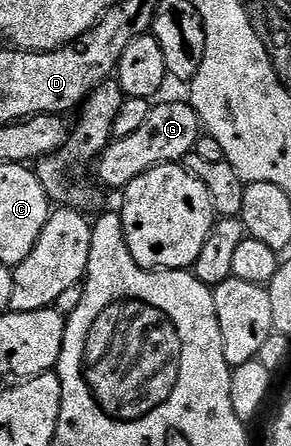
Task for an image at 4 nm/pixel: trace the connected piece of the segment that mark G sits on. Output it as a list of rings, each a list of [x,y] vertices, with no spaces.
[[[185,100],[160,102],[158,101],[150,109],[147,121],[136,132],[131,132],[131,136],[123,136],[110,142],[108,148],[97,159],[95,169],[97,169],[98,179],[96,178],[96,181],[102,187],[124,188],[143,172],[156,166],[180,163],[196,151],[197,142],[203,137],[203,127],[195,108]]]

